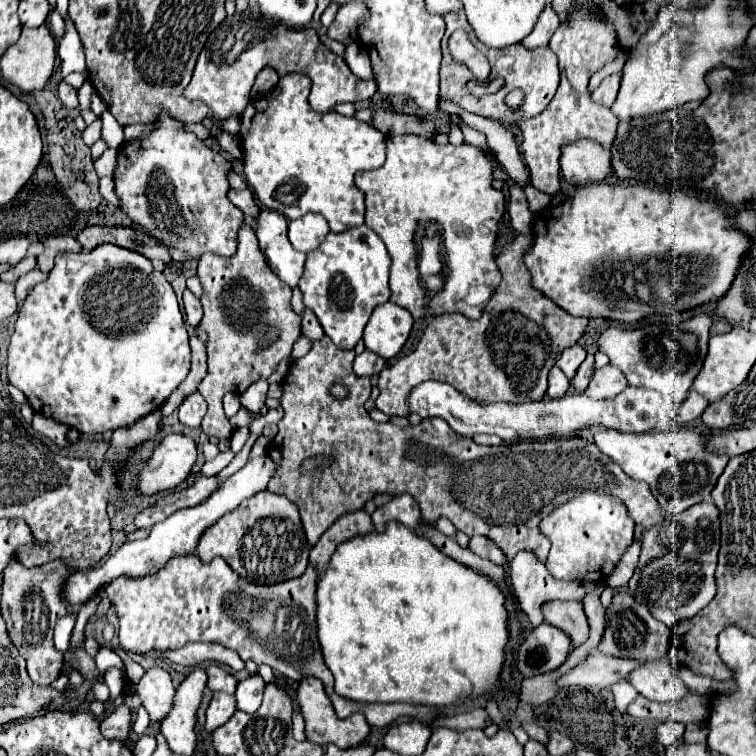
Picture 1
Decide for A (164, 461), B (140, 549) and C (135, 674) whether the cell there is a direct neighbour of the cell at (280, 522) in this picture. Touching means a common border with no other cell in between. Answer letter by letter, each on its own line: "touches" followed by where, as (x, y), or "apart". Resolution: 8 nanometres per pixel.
A: apart
B: touches (225, 514)
C: apart

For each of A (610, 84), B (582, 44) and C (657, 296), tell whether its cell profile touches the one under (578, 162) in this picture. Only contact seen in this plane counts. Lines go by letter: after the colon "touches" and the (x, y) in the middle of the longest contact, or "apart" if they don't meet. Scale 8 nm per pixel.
A: apart
B: touches (574, 142)
C: touches (590, 182)

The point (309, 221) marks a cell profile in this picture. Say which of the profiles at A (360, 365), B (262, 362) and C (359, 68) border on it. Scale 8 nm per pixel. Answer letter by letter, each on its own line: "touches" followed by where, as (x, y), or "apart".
A: apart
B: apart
C: apart

